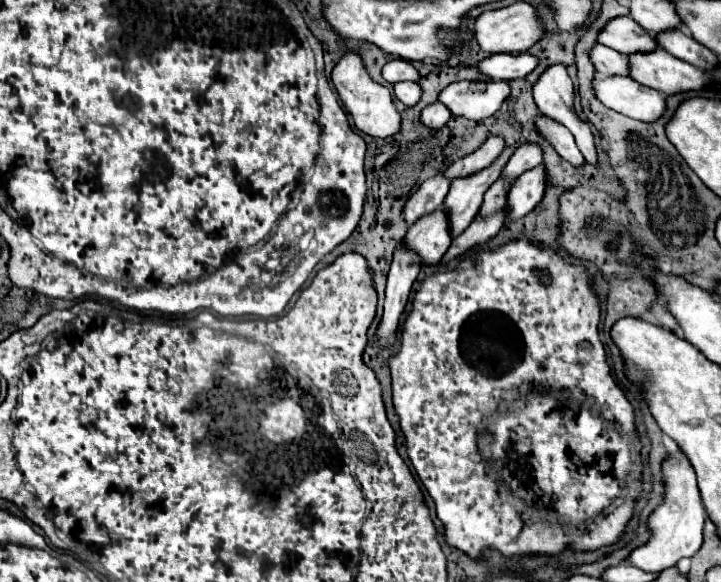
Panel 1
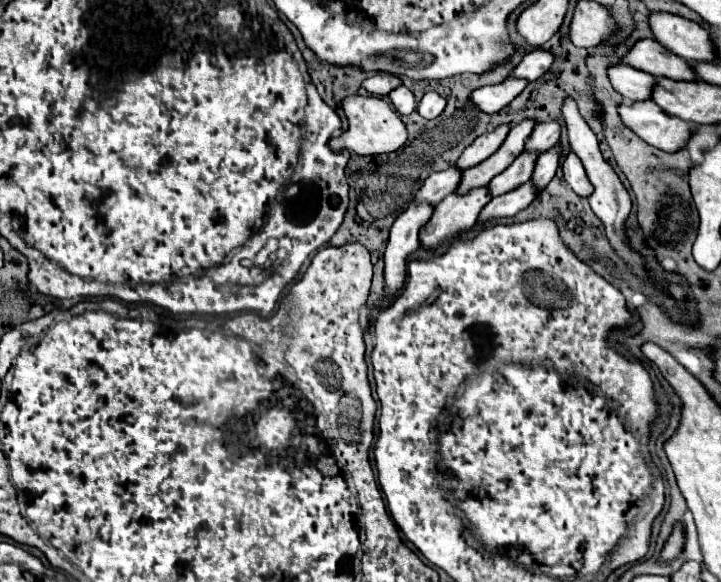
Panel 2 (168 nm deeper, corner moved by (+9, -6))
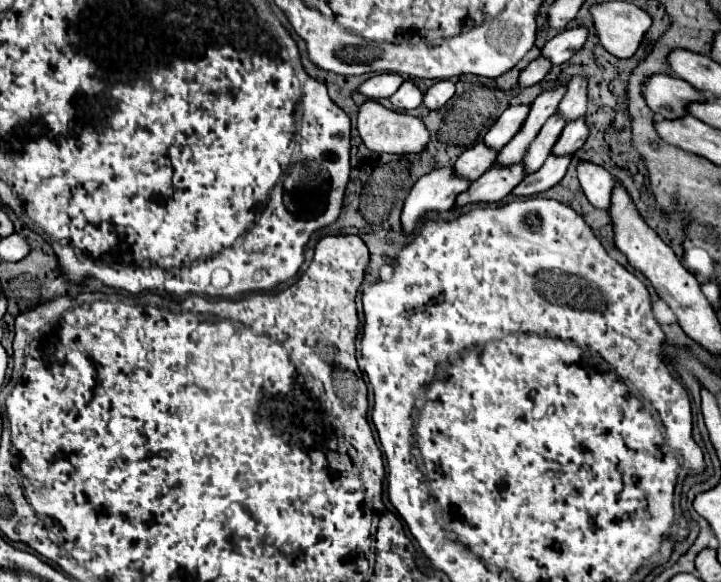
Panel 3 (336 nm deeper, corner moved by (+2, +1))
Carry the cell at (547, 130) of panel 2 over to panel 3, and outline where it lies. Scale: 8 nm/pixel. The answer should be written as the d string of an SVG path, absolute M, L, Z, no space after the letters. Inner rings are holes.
M577 73L569 81L569 89L557 111L561 115L565 115L567 121L573 121L573 119L585 115L585 109L587 109L587 75Z

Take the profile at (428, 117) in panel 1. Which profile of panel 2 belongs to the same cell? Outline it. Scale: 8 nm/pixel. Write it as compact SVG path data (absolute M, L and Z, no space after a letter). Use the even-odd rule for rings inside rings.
M426 92L418 104L418 114L426 120L434 120L442 114L444 106L446 106L446 100L442 96L438 96L436 92Z

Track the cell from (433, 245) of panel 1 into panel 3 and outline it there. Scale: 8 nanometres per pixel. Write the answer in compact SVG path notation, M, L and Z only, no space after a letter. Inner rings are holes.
M523 159L513 163L513 165L497 165L491 167L485 175L481 175L477 181L473 181L471 189L461 193L457 197L457 205L469 205L469 203L479 203L479 201L501 201L523 181L525 177L525 163Z

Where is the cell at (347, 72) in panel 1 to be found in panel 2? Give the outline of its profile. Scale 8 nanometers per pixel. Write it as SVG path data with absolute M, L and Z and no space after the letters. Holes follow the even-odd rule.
M360 94L346 96L346 98L342 98L342 108L348 118L348 130L342 136L330 140L329 146L334 151L348 148L362 156L384 154L384 152L398 150L408 138L406 128L404 128L402 120L398 118L398 114L390 108L388 102L384 102L378 96L360 96Z

